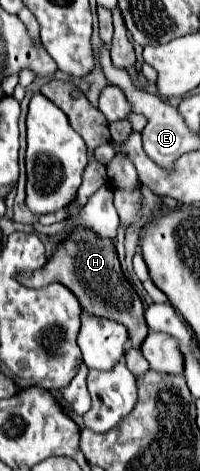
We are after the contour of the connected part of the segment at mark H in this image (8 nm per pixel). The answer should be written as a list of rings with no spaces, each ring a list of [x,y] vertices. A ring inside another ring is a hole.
[[[77,226],[77,228],[69,230],[67,238],[61,240],[59,244],[55,244],[53,254],[47,260],[47,264],[41,270],[21,276],[19,280],[29,288],[43,288],[53,282],[63,284],[77,296],[81,308],[87,314],[123,324],[129,332],[129,340],[135,350],[141,348],[141,342],[149,334],[147,322],[143,318],[143,304],[141,304],[137,292],[131,288],[131,284],[127,282],[127,278],[121,272],[121,264],[119,264],[113,240],[99,238],[89,228]]]

